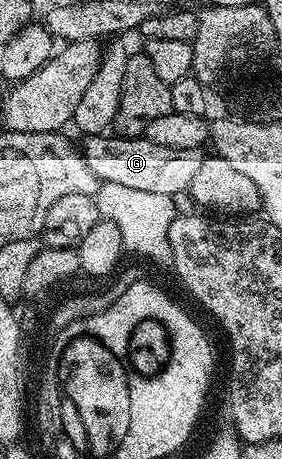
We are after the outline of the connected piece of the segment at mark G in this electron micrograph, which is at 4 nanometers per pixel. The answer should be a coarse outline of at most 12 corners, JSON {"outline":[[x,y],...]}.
{"outline":[[88,135],[80,150],[103,183],[171,197],[204,155],[139,137]]}

